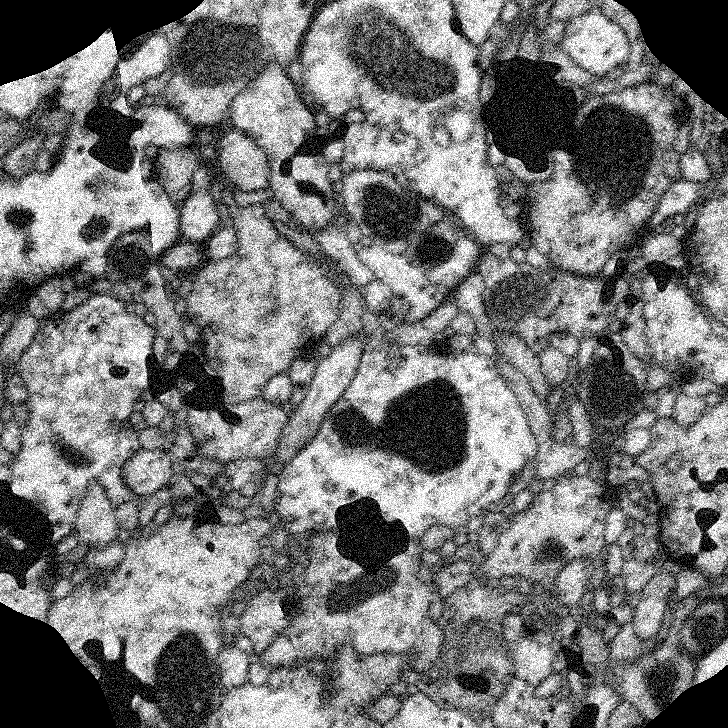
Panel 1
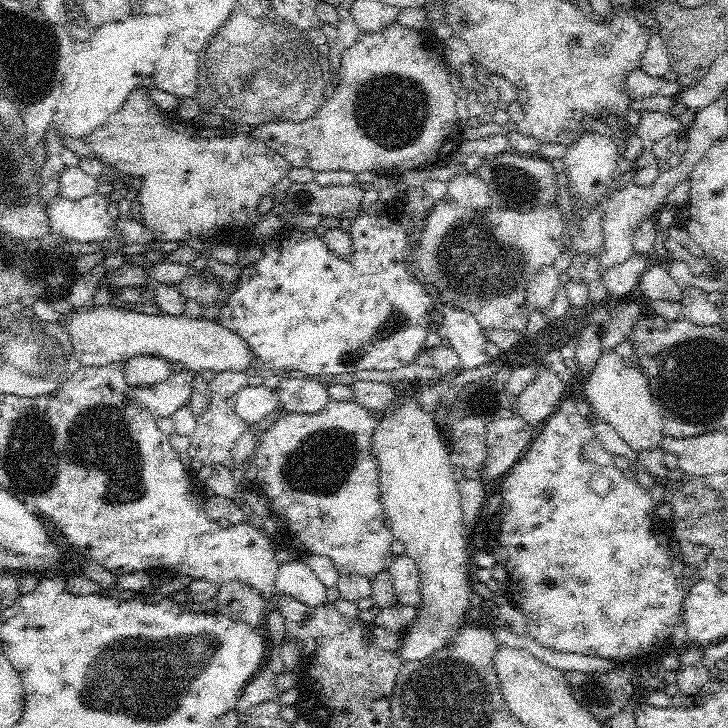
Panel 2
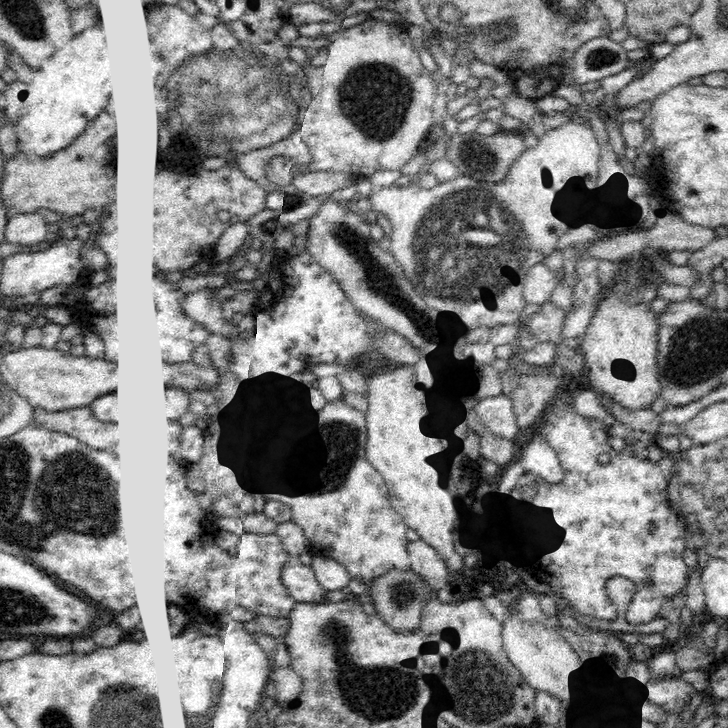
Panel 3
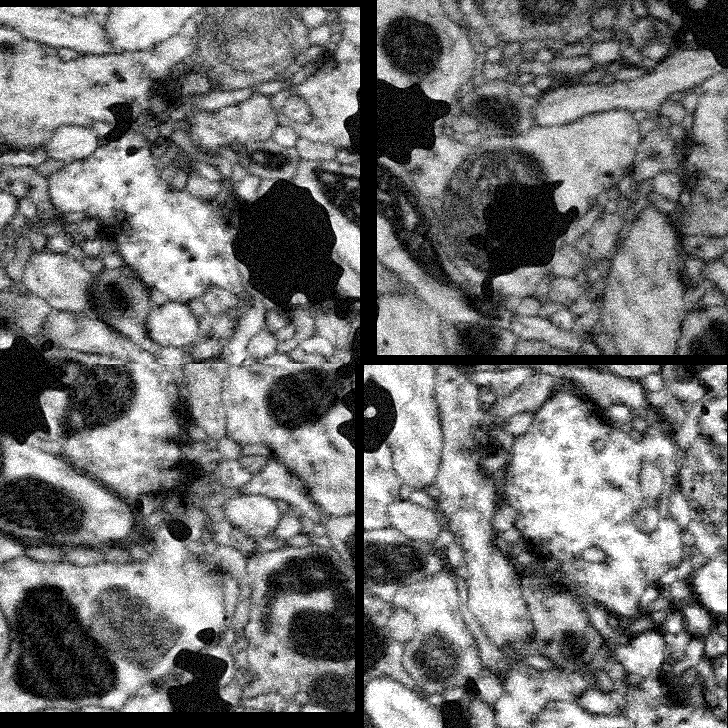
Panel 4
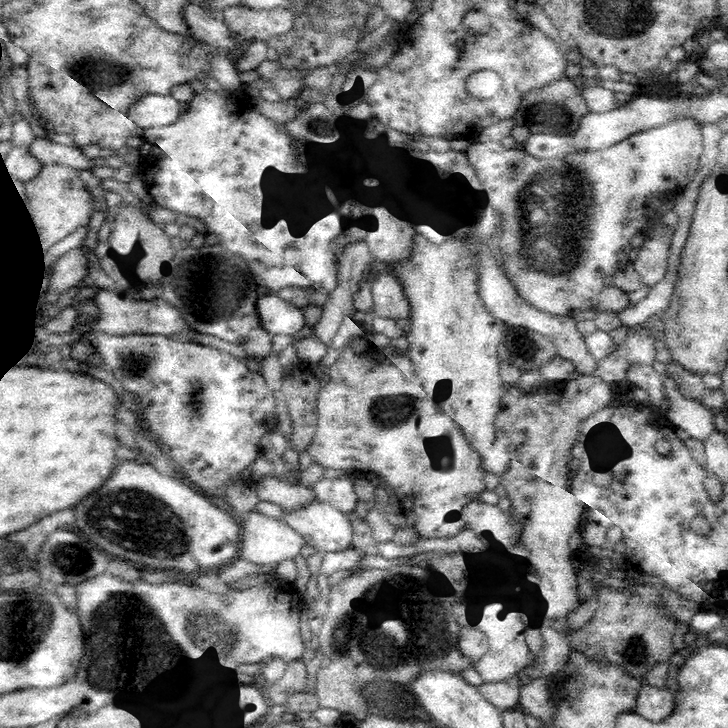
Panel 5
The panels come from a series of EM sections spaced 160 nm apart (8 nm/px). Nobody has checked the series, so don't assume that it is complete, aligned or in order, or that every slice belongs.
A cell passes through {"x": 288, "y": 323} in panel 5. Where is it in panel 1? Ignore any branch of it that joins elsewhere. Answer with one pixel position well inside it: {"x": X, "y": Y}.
{"x": 149, "y": 470}

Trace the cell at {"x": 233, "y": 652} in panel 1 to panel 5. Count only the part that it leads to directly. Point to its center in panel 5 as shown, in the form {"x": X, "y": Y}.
{"x": 153, "y": 111}

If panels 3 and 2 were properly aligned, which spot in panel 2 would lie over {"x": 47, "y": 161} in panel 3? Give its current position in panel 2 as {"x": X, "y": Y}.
{"x": 104, "y": 114}

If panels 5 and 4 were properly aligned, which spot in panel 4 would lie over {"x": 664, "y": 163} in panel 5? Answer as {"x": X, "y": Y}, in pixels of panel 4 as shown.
{"x": 601, "y": 148}

